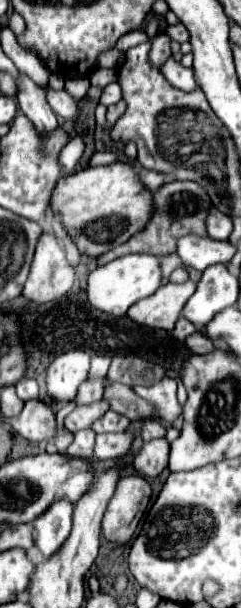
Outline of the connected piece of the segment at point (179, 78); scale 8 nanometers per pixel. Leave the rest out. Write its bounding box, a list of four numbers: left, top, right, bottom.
[159,57,197,91]

